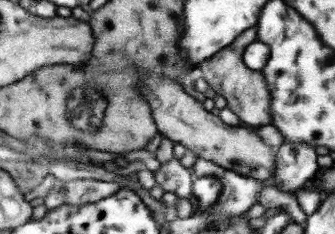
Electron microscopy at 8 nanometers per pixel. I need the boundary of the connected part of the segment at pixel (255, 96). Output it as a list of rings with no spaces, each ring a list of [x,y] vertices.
[[[258,25],[247,29],[238,36],[233,43],[225,49],[221,49],[216,55],[199,65],[208,86],[216,93],[223,95],[228,102],[229,109],[238,115],[241,124],[249,127],[270,125],[273,120],[273,92],[269,88],[265,74],[261,70],[252,70],[246,67],[242,59],[244,49],[259,41]]]

